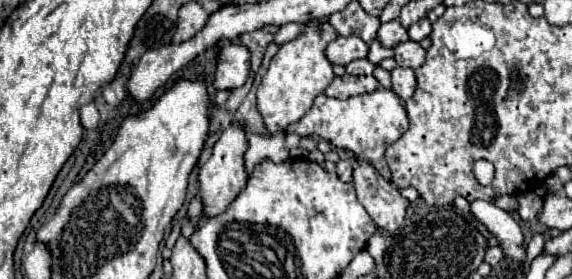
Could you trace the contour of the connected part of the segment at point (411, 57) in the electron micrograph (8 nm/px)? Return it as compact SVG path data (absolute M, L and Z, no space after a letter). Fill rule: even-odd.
M413 40L397 44L393 50L395 50L397 66L415 70L415 68L419 68L425 62L425 50L417 42L413 42Z

